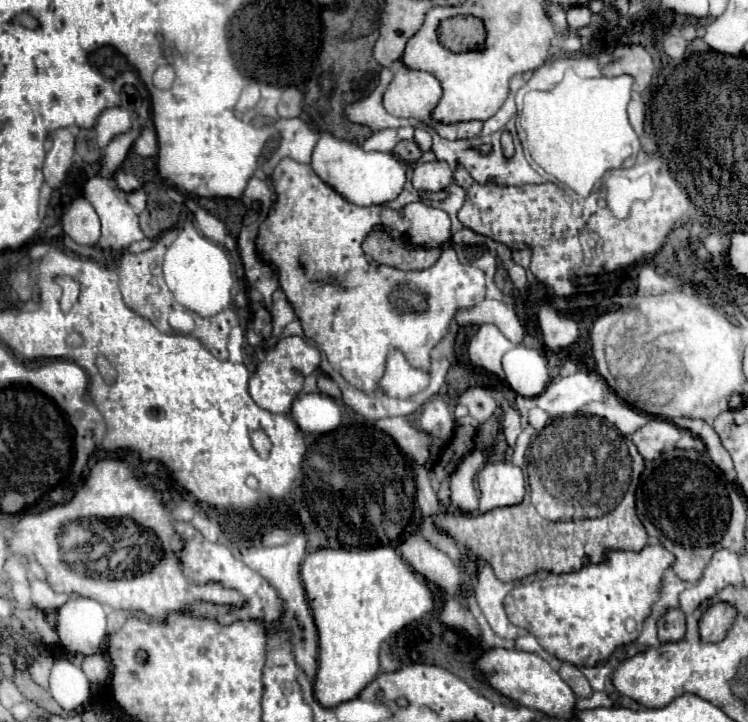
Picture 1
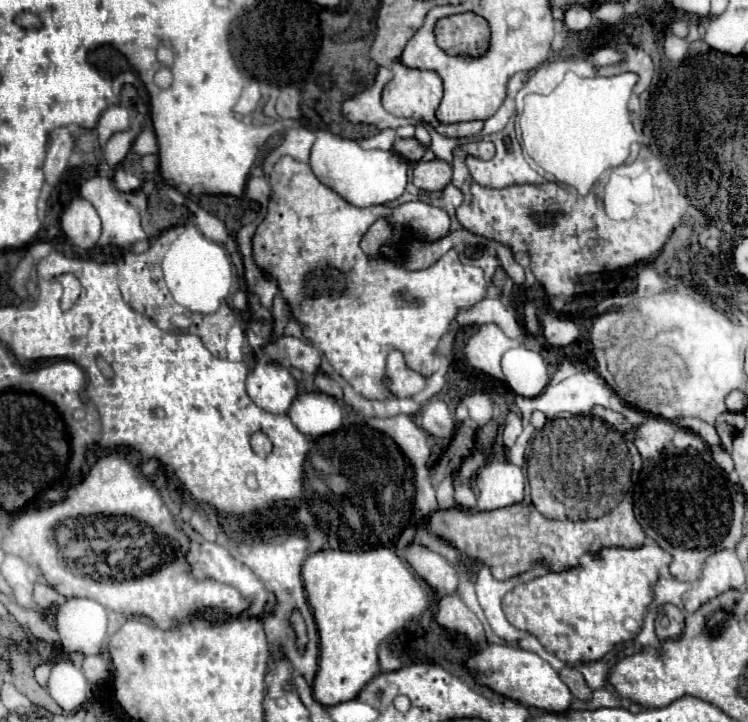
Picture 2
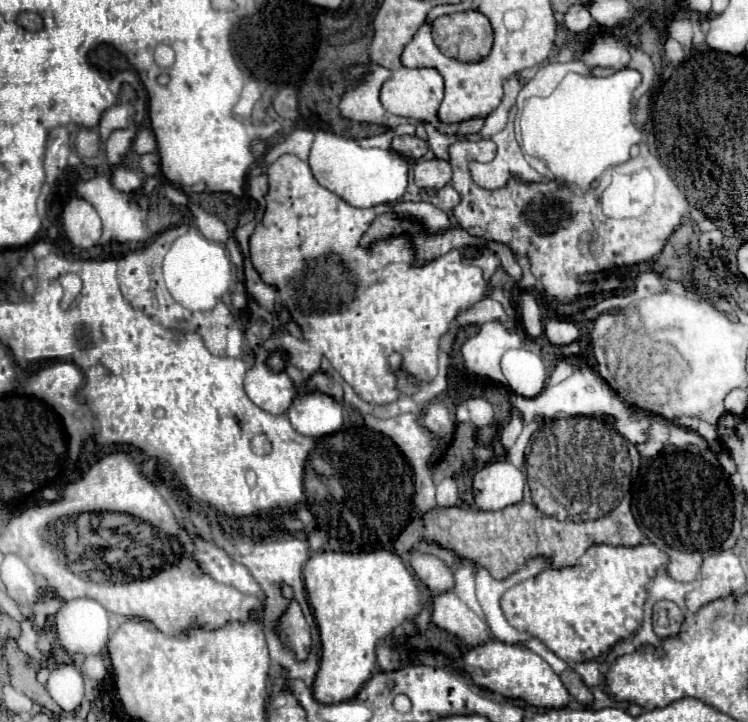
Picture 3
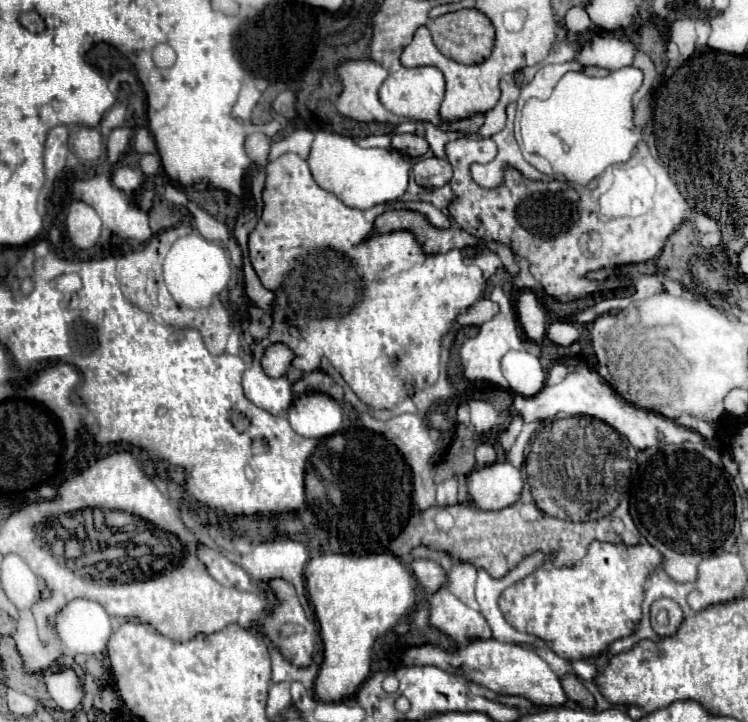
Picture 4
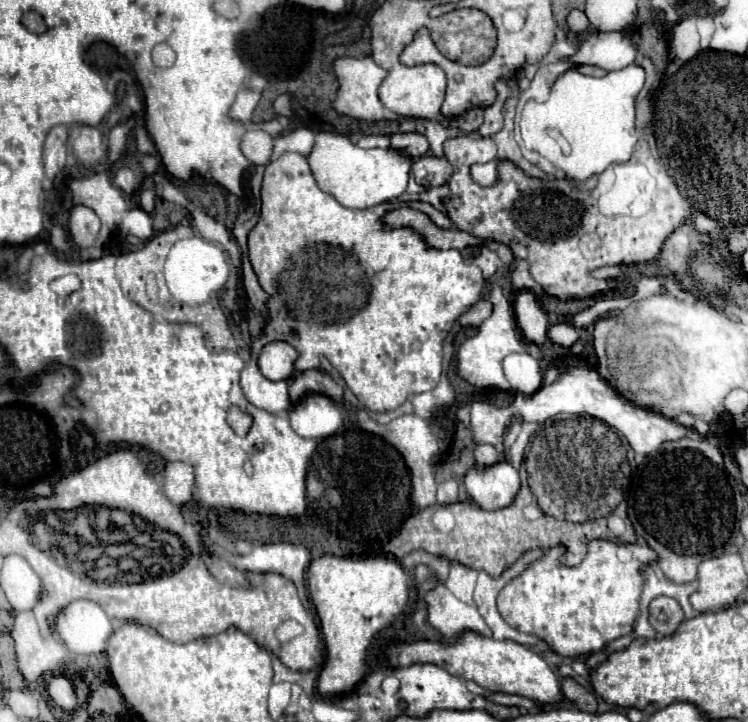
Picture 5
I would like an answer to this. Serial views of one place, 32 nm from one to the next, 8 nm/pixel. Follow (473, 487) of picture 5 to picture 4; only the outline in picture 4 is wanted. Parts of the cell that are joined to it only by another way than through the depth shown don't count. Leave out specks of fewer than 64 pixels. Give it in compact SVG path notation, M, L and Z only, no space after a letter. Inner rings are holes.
M494 462L476 468L466 478L472 502L482 510L500 510L514 504L522 490L520 470L510 462Z

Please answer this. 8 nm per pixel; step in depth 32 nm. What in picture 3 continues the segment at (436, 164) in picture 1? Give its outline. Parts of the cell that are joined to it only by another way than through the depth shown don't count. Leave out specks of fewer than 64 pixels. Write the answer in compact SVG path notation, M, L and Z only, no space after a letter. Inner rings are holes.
M418 160L414 164L414 182L418 188L438 190L452 178L452 166L448 160Z

